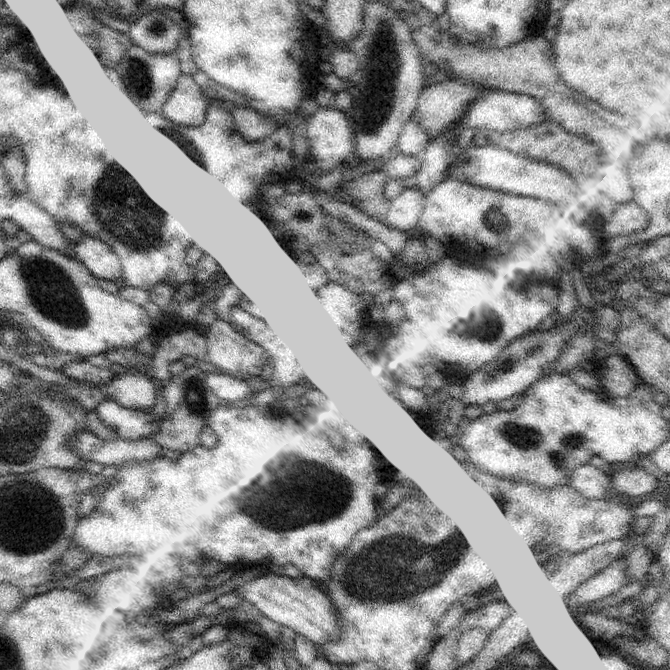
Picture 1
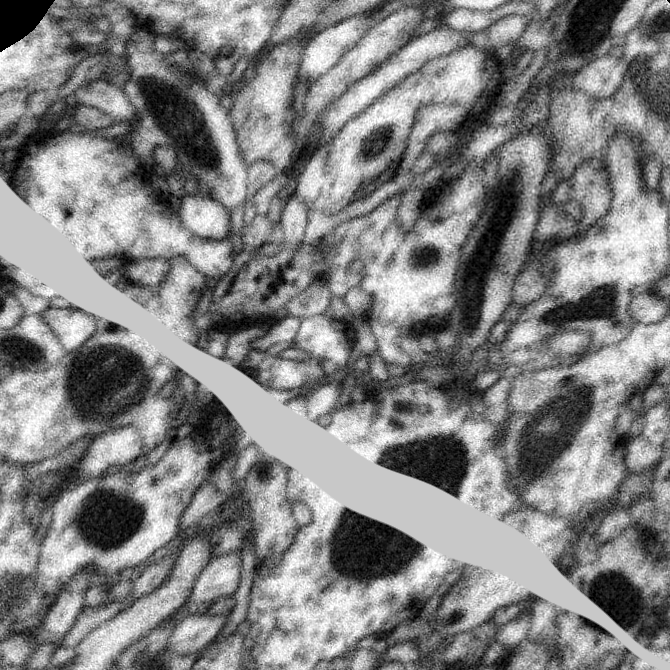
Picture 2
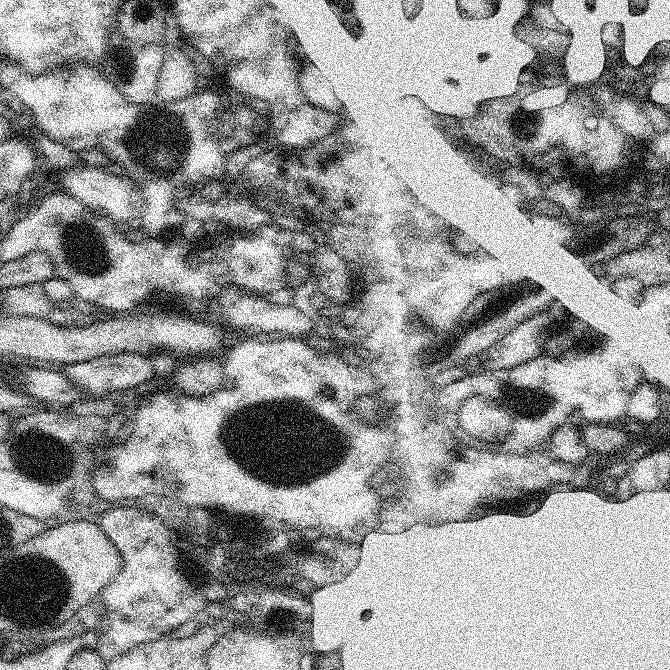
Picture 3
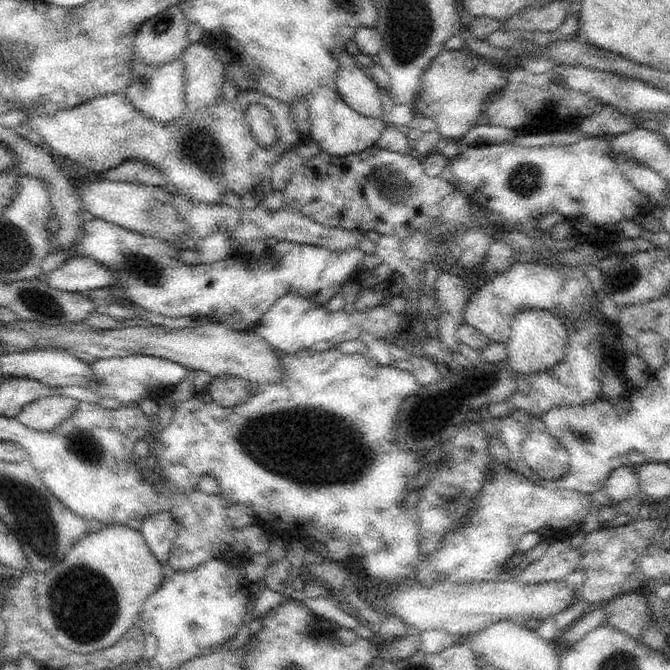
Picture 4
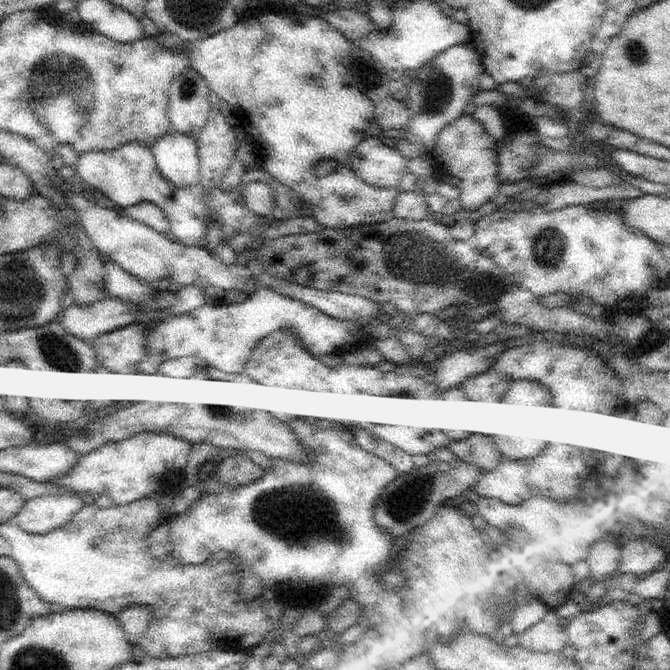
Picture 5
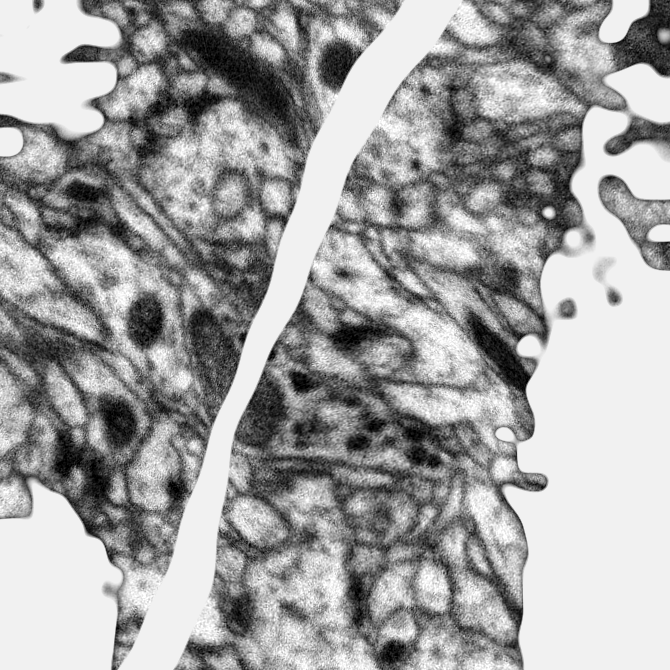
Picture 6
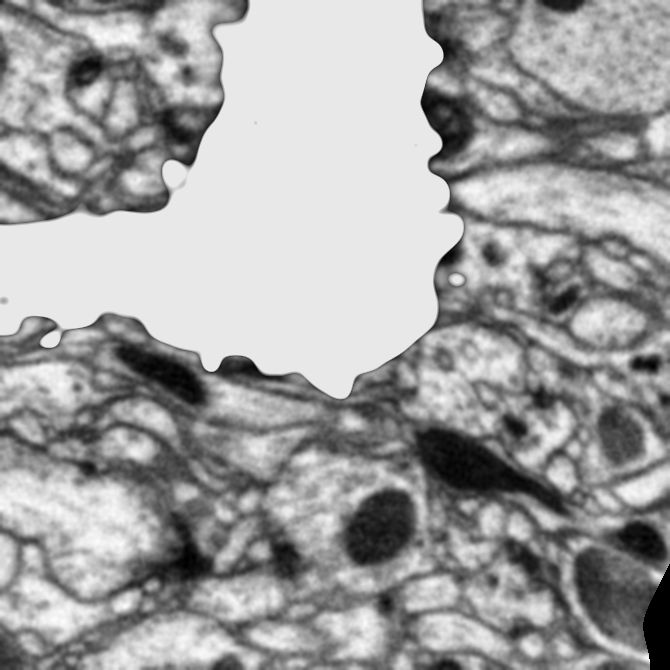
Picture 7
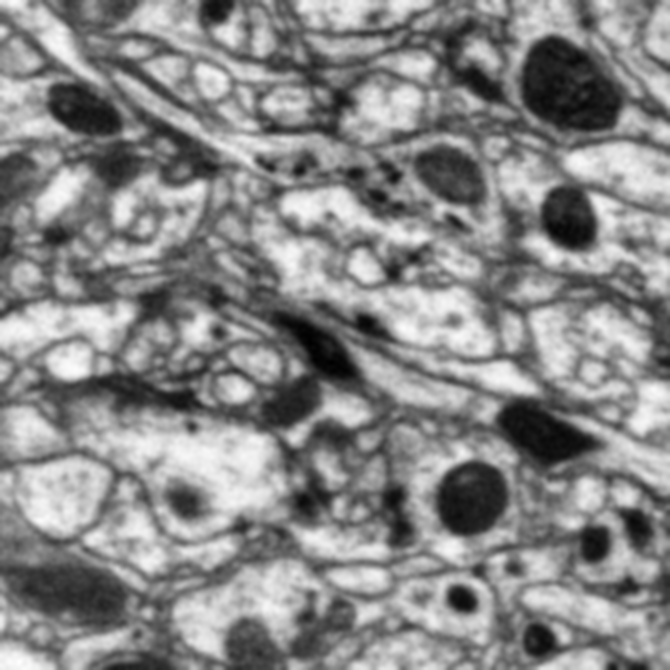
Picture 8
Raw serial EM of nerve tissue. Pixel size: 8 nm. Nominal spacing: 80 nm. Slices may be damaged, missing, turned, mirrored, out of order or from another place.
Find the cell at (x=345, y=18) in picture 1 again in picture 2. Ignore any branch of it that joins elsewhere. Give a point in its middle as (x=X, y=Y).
(x=112, y=98)

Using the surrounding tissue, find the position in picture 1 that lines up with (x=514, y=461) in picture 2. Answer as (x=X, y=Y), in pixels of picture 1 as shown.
(x=362, y=557)

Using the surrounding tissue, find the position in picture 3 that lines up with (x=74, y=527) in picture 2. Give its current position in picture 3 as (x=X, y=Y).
(x=49, y=225)

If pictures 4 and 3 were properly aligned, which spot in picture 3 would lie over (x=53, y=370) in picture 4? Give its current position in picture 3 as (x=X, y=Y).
(x=11, y=381)

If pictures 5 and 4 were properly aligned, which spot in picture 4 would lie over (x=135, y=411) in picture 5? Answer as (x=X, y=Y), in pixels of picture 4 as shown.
(x=129, y=333)

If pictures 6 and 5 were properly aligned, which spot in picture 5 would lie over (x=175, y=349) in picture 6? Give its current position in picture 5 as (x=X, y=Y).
(x=507, y=253)

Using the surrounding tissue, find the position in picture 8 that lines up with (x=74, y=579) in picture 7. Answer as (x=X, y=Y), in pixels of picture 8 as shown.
(x=173, y=518)

